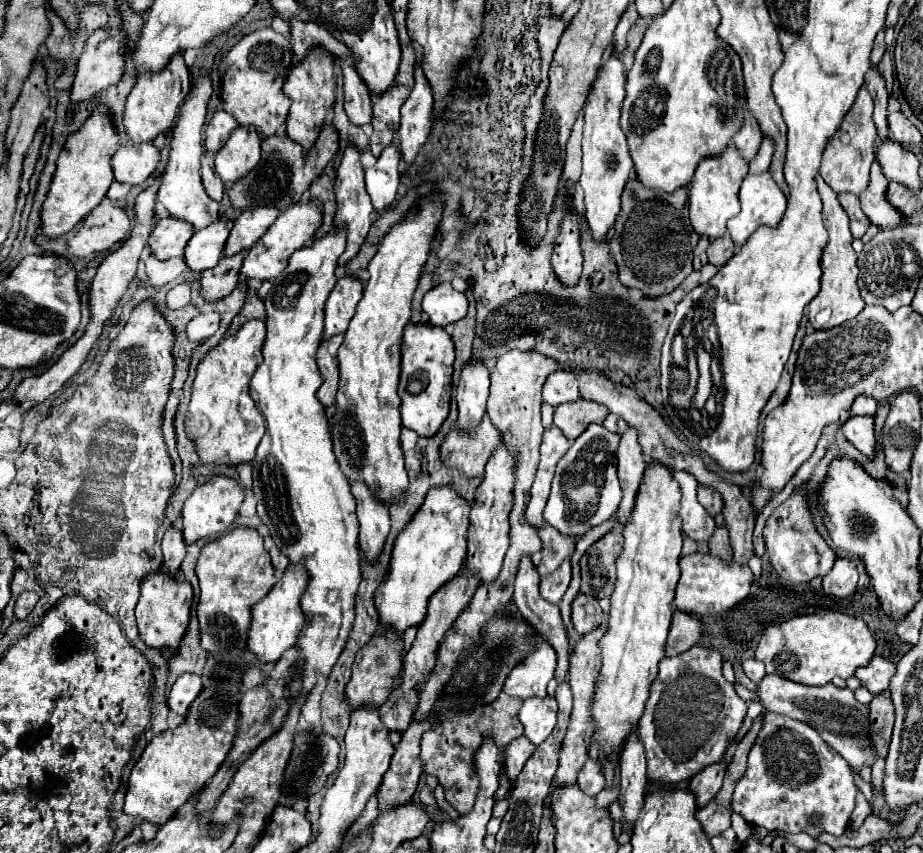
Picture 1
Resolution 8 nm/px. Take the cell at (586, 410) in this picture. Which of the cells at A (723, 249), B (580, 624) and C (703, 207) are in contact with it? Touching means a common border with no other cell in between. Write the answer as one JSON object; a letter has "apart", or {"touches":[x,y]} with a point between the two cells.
{"A":"apart","B":"apart","C":"apart"}

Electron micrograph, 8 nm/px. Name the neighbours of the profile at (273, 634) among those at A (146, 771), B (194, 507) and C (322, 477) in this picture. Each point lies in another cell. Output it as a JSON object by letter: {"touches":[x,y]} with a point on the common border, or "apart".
{"A":{"touches":[253,608]},"B":"apart","C":{"touches":[300,605]}}

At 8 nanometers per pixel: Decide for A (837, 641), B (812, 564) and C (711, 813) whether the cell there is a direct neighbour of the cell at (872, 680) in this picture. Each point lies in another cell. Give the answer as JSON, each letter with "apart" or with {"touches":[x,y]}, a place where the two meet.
{"A":{"touches":[864,665]},"B":"apart","C":"apart"}

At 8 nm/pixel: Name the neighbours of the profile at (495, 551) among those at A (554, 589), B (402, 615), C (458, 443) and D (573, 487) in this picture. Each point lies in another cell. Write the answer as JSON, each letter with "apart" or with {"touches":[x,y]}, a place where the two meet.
{"A":"apart","B":{"touches":[466,537]},"C":{"touches":[490,455]},"D":"apart"}

